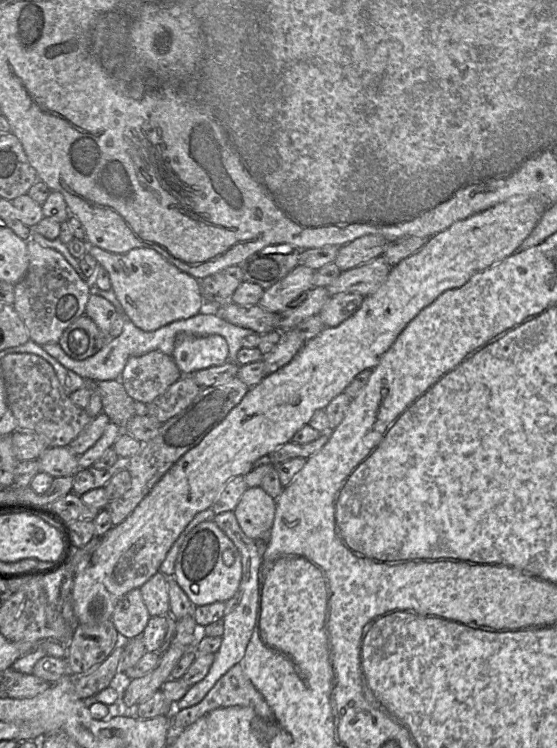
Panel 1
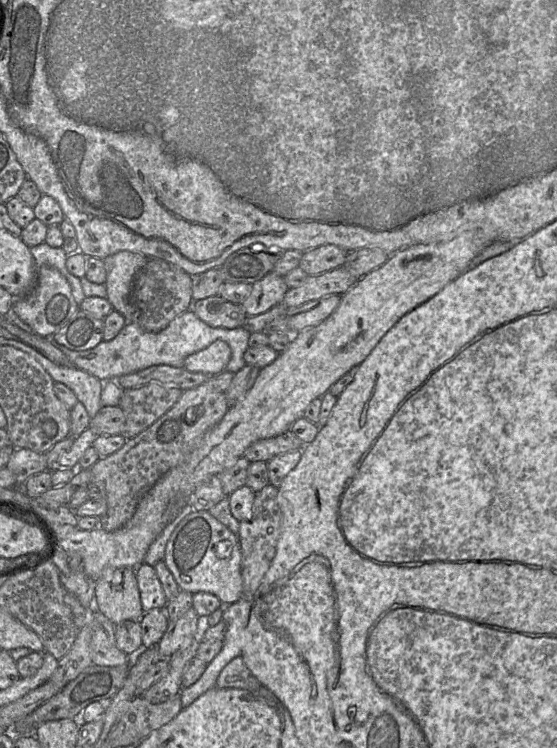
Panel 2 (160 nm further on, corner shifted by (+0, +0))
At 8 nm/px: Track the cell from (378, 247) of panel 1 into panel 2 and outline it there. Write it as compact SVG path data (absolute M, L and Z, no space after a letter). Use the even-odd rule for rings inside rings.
M322 245L304 252L299 267L308 275L319 275L345 265L348 253L336 245Z

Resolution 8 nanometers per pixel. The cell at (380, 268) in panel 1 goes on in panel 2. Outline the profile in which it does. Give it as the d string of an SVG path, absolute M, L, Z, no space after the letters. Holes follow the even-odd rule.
M339 267L319 275L308 275L302 285L287 290L282 303L287 307L297 307L324 296L343 295L357 280L345 267Z

